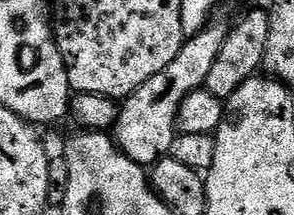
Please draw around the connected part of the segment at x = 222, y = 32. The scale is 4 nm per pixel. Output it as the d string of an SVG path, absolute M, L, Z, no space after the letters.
M210 17L207 25L197 34L188 35L179 56L175 56L175 60L171 60L163 72L155 72L147 84L120 103L121 111L111 134L118 148L135 164L152 168L160 158L169 157L171 144L179 133L179 104L183 104L186 94L204 87L207 75L215 65L215 56L219 56L219 48L223 48L223 40L227 40L229 35L230 19L217 17Z

